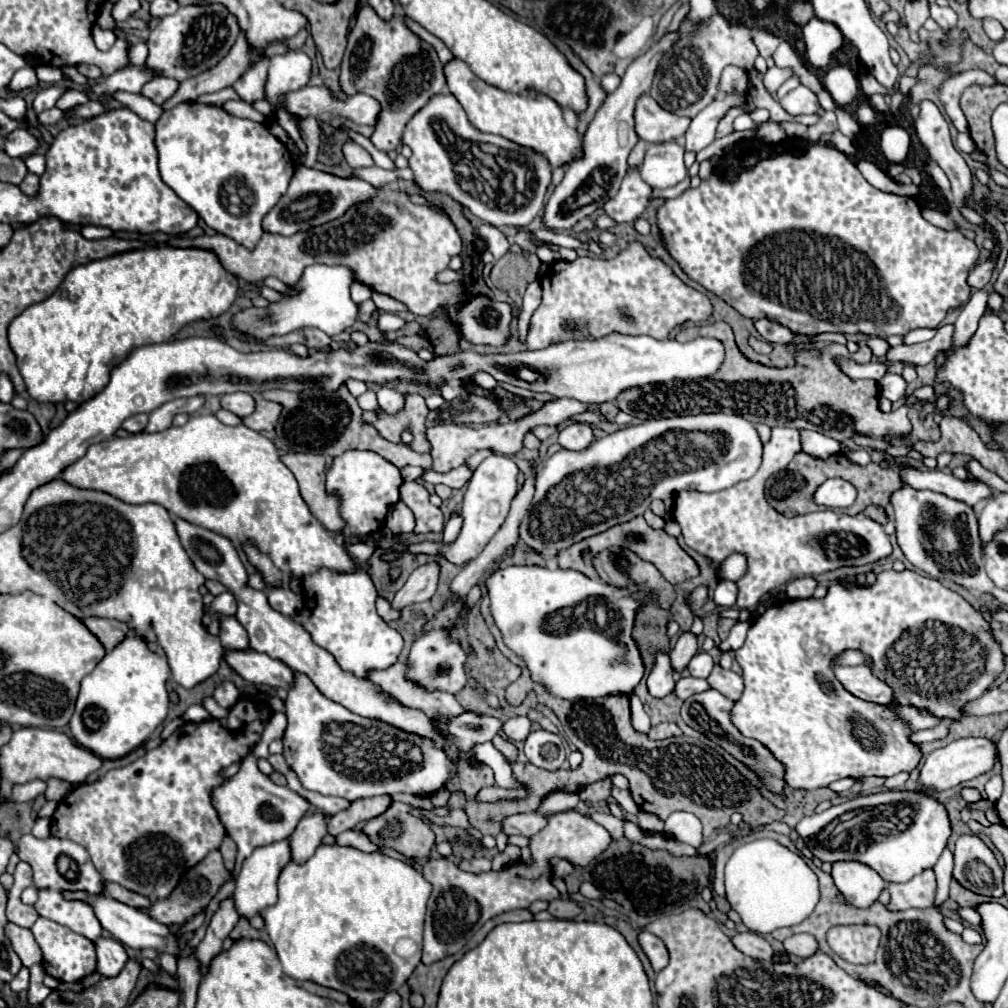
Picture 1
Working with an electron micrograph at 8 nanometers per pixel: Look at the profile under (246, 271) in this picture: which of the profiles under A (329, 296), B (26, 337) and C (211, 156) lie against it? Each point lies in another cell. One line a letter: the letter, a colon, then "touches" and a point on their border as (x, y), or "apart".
A: touches (328, 263)
B: touches (209, 251)
C: touches (239, 242)

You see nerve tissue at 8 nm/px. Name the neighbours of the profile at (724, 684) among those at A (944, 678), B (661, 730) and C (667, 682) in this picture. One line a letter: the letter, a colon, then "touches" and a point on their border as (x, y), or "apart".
A: touches (743, 688)
B: apart
C: apart

